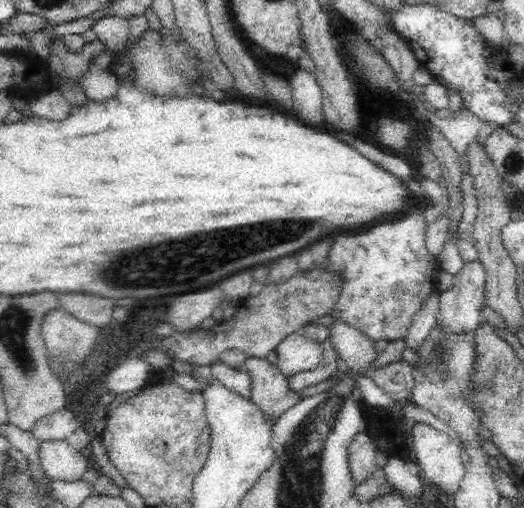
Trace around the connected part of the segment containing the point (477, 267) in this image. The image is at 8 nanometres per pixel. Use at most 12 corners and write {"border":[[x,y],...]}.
{"border":[[465,263],[440,294],[436,324],[475,332],[486,306],[486,272]]}

